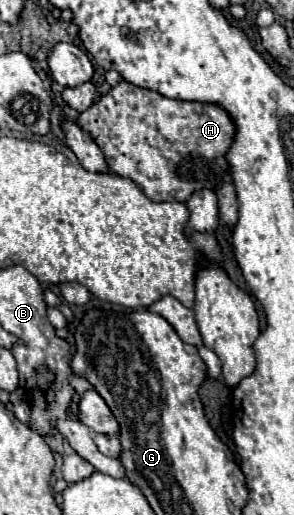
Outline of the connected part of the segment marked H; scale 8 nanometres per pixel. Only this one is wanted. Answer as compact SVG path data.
M122 80L76 122L100 146L110 170L130 178L154 202L186 202L192 192L218 190L230 172L226 154L236 126L216 104L172 100Z

